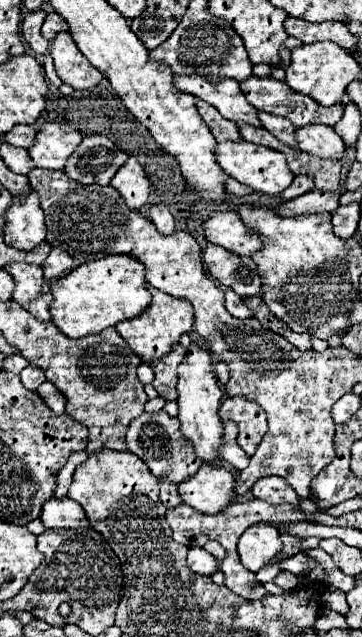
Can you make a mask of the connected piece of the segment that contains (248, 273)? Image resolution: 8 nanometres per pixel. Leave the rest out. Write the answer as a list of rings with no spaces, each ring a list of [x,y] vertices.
[[[208,243],[204,251],[204,263],[208,273],[222,285],[242,293],[242,297],[252,297],[260,293],[260,273],[250,257],[240,257],[220,245]]]

